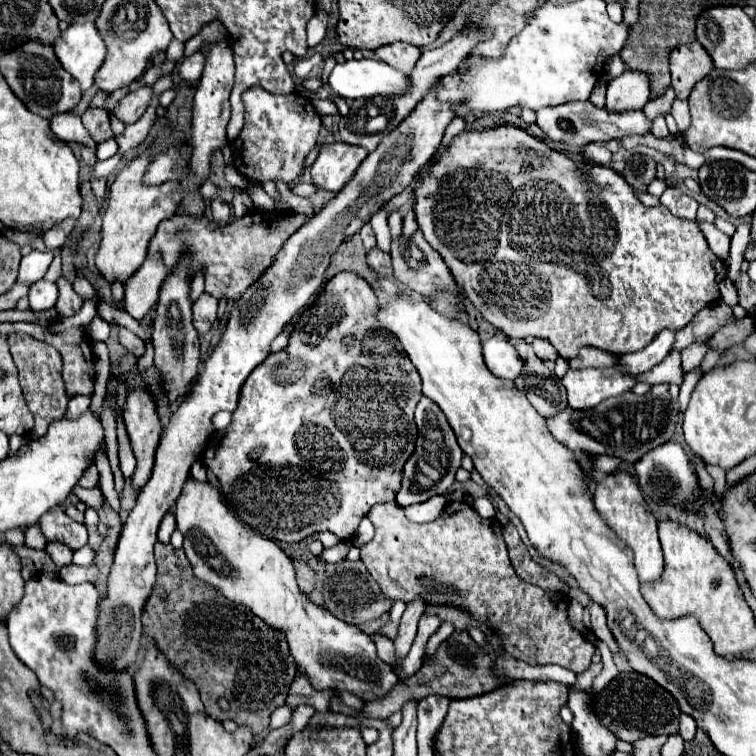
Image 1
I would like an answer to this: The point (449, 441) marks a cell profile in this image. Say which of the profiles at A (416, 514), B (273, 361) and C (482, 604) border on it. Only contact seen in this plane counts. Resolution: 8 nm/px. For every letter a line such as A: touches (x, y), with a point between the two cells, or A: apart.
A: touches (424, 501)
B: touches (414, 447)
C: touches (398, 504)

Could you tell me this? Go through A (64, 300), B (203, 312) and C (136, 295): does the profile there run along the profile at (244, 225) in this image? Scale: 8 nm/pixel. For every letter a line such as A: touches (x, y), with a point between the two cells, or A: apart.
A: apart
B: touches (211, 295)
C: touches (160, 259)

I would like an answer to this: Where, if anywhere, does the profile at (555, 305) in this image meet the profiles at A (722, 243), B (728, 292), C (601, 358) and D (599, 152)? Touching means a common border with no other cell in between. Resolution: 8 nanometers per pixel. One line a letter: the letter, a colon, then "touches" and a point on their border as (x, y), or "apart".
A: touches (707, 243)
B: touches (719, 287)
C: touches (596, 347)
D: touches (600, 163)

